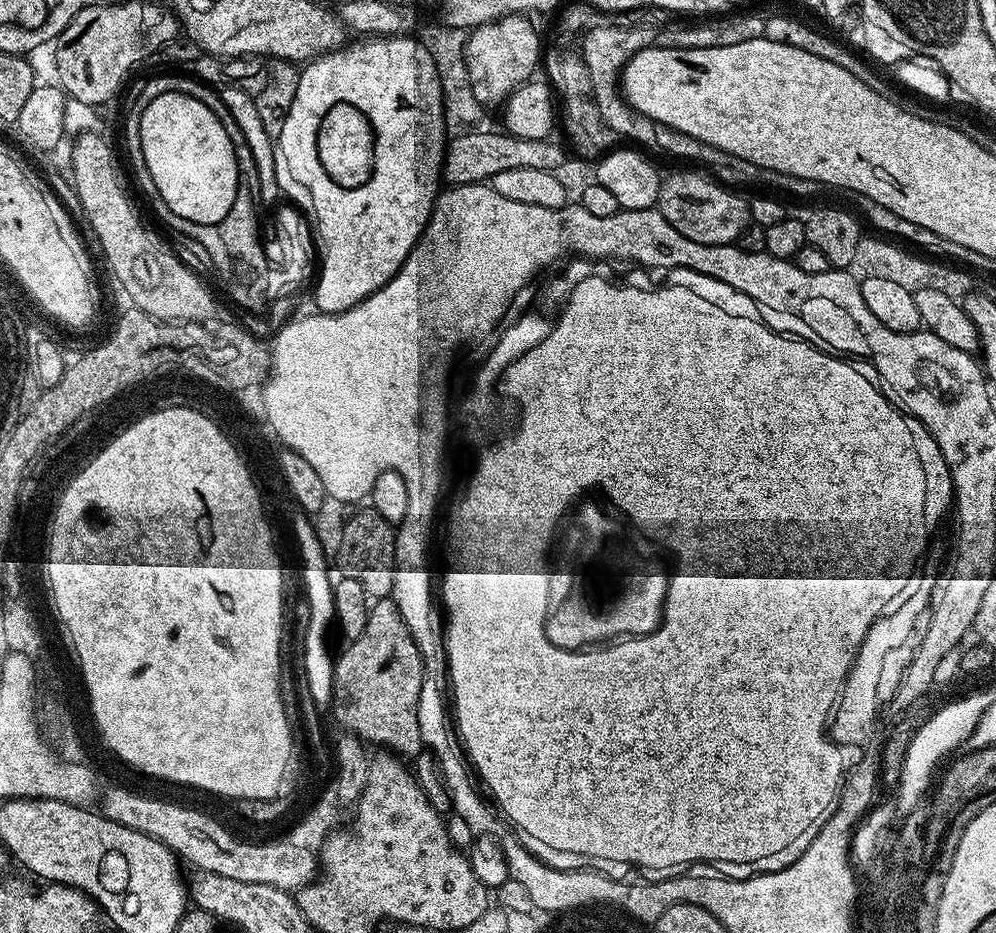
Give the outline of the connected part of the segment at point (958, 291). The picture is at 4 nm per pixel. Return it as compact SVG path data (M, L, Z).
M874 236L876 238L861 237L856 250L854 250L853 261L846 269L857 283L866 281L869 278L890 279L898 286L905 287L906 290L916 292L918 289L932 288L947 294L956 299L963 299L975 287L973 278L966 272L962 272L961 267L948 268L941 261L933 260L923 255L914 256L890 243L887 239Z

